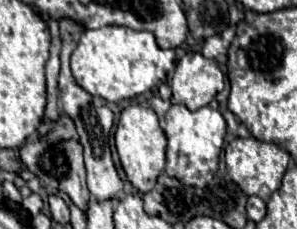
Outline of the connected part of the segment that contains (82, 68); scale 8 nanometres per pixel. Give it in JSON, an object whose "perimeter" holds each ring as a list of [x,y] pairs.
{"perimeter":[[[103,26],[85,30],[79,46],[71,54],[71,72],[75,82],[91,96],[101,96],[109,103],[118,103],[139,96],[159,82],[175,68],[175,50],[157,46],[155,36],[147,30],[131,30],[125,26]]]}

